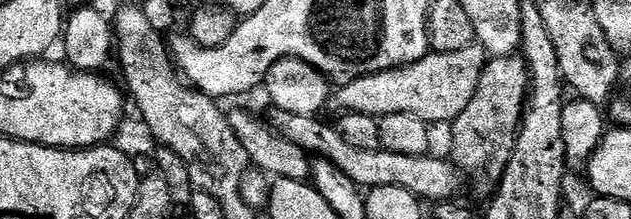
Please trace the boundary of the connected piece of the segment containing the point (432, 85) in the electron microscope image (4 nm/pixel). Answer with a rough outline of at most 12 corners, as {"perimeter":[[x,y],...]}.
{"perimeter":[[478,43],[342,82],[331,109],[450,123],[488,60]]}

